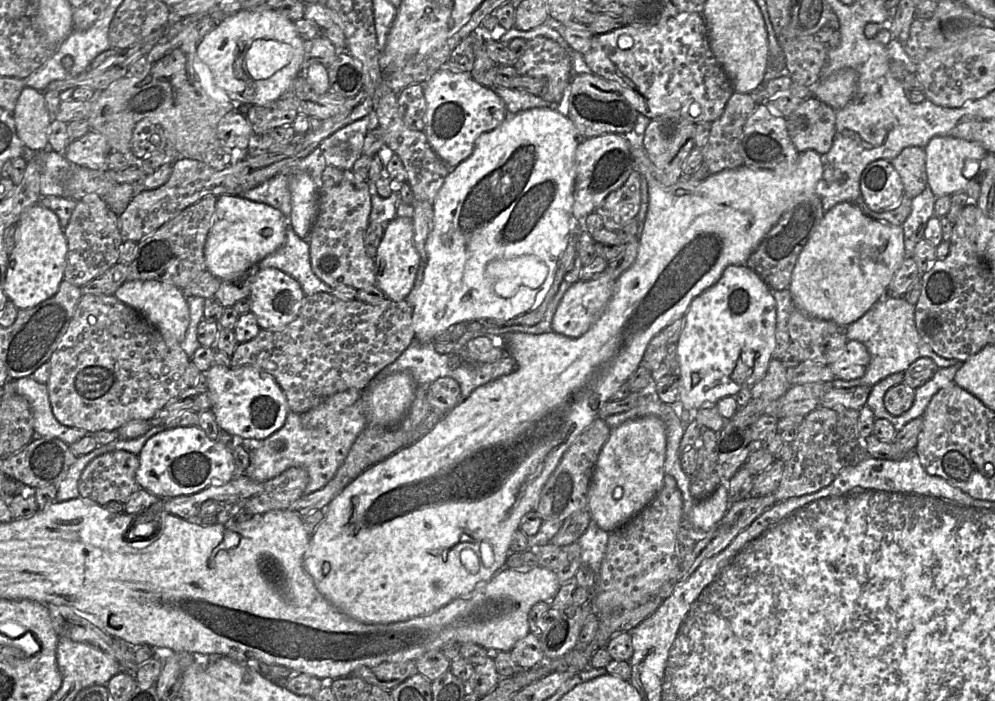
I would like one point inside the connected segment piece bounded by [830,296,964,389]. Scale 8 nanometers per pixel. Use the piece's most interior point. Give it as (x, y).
(888, 331)

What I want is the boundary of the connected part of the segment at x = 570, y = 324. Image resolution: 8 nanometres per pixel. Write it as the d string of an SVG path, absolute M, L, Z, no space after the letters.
M604 271L592 280L570 286L553 316L552 332L569 338L586 334L605 312L616 280Z

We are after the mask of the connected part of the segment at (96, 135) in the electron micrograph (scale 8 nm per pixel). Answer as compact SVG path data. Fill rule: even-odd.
M90 130L81 138L69 143L65 157L73 165L105 170L111 152L107 139L101 133Z

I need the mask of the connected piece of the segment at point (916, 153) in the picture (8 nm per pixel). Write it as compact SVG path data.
M906 147L890 162L898 172L903 184L904 194L908 197L913 199L928 186L924 148Z

